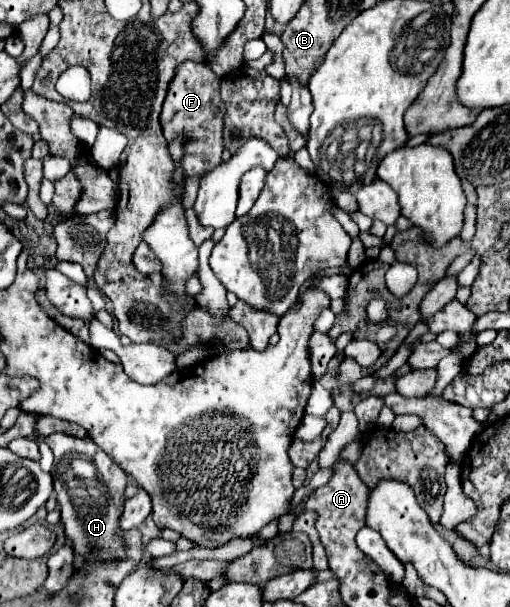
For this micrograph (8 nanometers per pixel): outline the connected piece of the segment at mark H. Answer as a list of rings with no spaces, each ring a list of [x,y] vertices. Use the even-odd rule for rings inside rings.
[[[54,433],[46,437],[54,453],[54,489],[56,499],[62,509],[62,523],[66,527],[68,543],[74,547],[76,557],[84,557],[90,549],[96,555],[124,555],[122,531],[118,527],[118,517],[122,513],[124,503],[124,489],[126,489],[126,473],[92,441],[70,437],[62,433]],[[74,459],[84,459],[94,465],[94,477],[84,479],[74,471]]]

